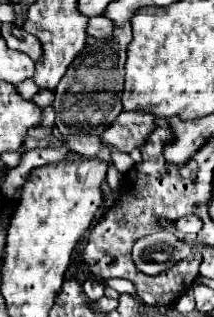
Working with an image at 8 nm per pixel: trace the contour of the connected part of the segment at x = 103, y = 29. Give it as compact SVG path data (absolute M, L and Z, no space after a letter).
M93 17L89 19L89 25L87 25L87 35L95 37L95 39L103 39L105 35L109 35L111 31L111 23L107 17Z

